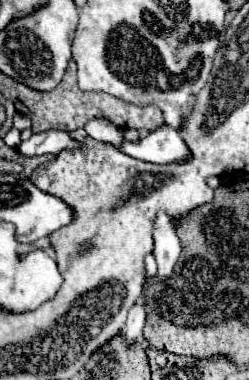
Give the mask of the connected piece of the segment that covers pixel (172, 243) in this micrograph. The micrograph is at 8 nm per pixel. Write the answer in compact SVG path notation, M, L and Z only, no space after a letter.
M157 214L155 220L155 230L153 230L153 238L155 238L155 250L153 256L157 260L159 272L157 272L157 280L165 282L171 278L175 262L181 254L181 244L179 238L167 218L167 214Z

